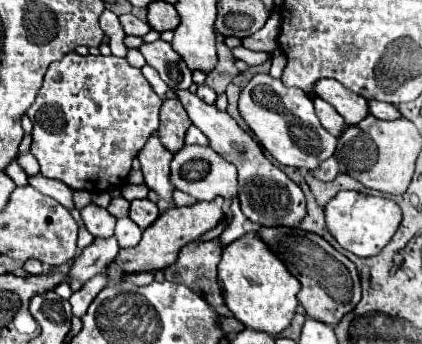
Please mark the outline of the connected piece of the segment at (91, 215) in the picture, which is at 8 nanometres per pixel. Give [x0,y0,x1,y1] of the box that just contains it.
[82,203,116,237]

